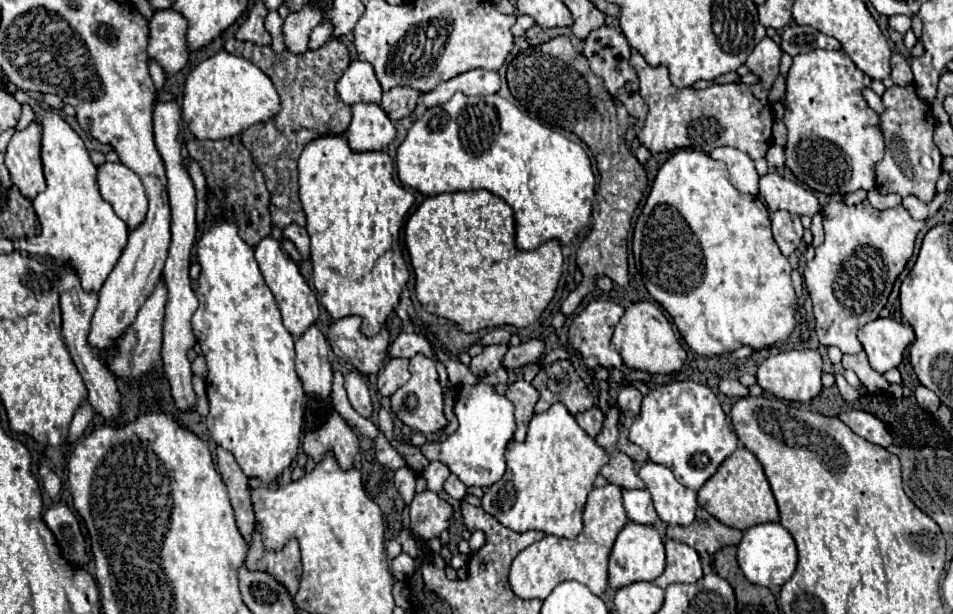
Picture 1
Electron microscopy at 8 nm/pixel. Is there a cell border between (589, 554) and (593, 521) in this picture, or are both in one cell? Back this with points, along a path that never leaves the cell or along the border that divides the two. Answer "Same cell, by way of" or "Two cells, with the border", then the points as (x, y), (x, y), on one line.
Same cell, by way of (588, 538)

